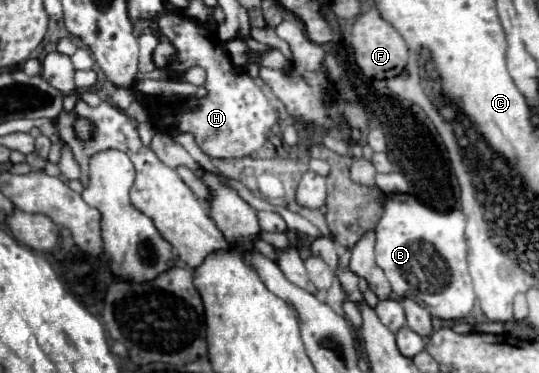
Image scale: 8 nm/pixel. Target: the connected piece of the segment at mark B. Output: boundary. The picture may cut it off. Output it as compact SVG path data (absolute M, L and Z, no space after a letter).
M402 193L388 195L384 215L376 225L376 263L386 273L392 285L392 291L398 297L410 297L422 303L432 317L440 317L446 321L466 317L476 303L476 293L472 289L472 279L466 263L468 247L464 239L464 225L466 225L466 217L460 209L440 213L434 209L428 209L412 195L402 195Z

